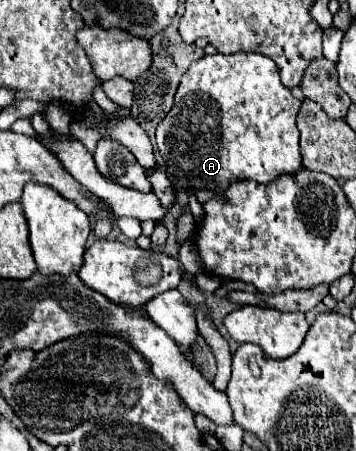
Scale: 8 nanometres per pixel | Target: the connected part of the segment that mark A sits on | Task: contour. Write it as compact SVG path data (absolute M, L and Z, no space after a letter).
M260 53L204 55L184 73L174 97L174 107L156 127L156 145L166 165L166 173L176 177L184 189L190 189L200 203L218 197L224 189L242 179L270 183L276 177L296 173L302 167L298 149L296 113L300 101L280 83L274 61Z

